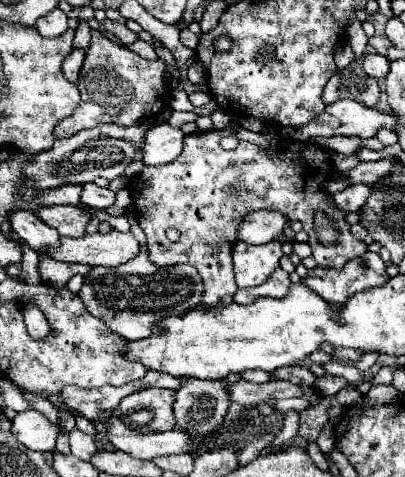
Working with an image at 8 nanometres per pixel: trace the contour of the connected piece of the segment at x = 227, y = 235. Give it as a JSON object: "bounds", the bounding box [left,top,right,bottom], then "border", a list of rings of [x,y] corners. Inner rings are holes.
{"bounds":[129,129,367,307],"border":[[[229,129],[185,135],[183,153],[175,161],[159,167],[143,167],[141,173],[133,175],[129,181],[133,213],[147,235],[149,259],[163,267],[177,263],[197,267],[205,285],[203,305],[215,307],[233,303],[237,285],[231,267],[231,249],[237,241],[239,221],[251,211],[271,209],[283,213],[289,221],[301,221],[317,265],[341,269],[347,261],[367,253],[367,245],[349,233],[345,213],[335,209],[333,197],[323,189],[323,183],[333,171],[331,157],[325,149],[313,143],[285,141],[285,149],[279,149],[277,157],[271,159],[259,145],[249,141],[239,141],[237,149],[225,151],[219,145],[225,135],[229,135]],[[315,213],[327,213],[333,219],[339,231],[337,245],[323,245],[319,241],[313,229]],[[167,227],[179,229],[181,239],[177,243],[165,237]]]}

